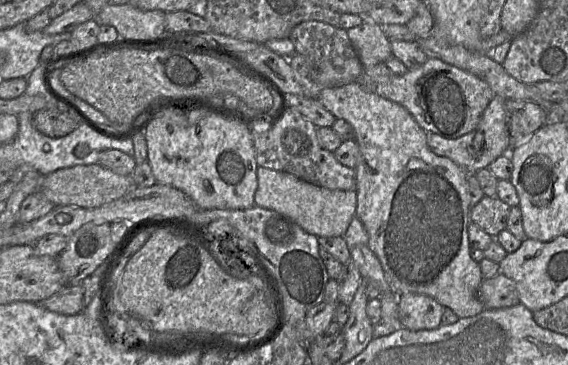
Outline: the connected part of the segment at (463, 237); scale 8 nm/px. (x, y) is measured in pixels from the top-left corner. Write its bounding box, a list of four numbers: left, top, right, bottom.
[316,82,487,318]

